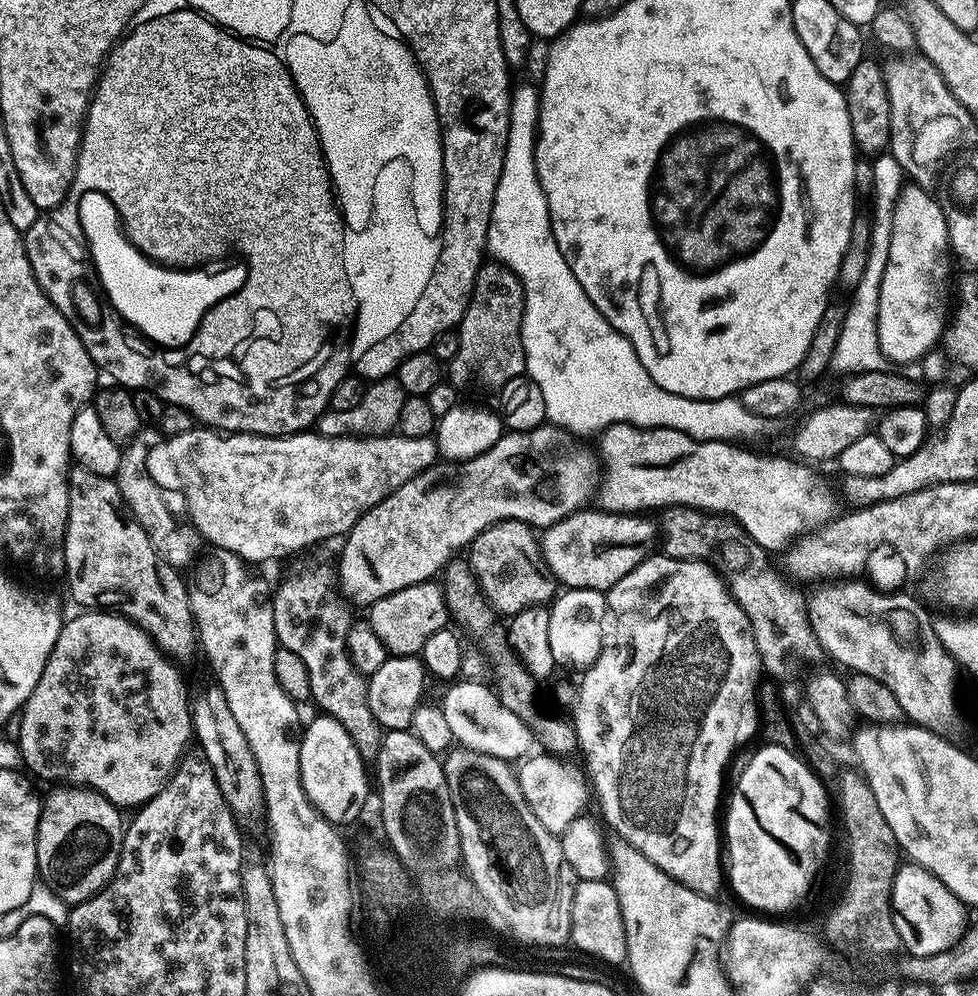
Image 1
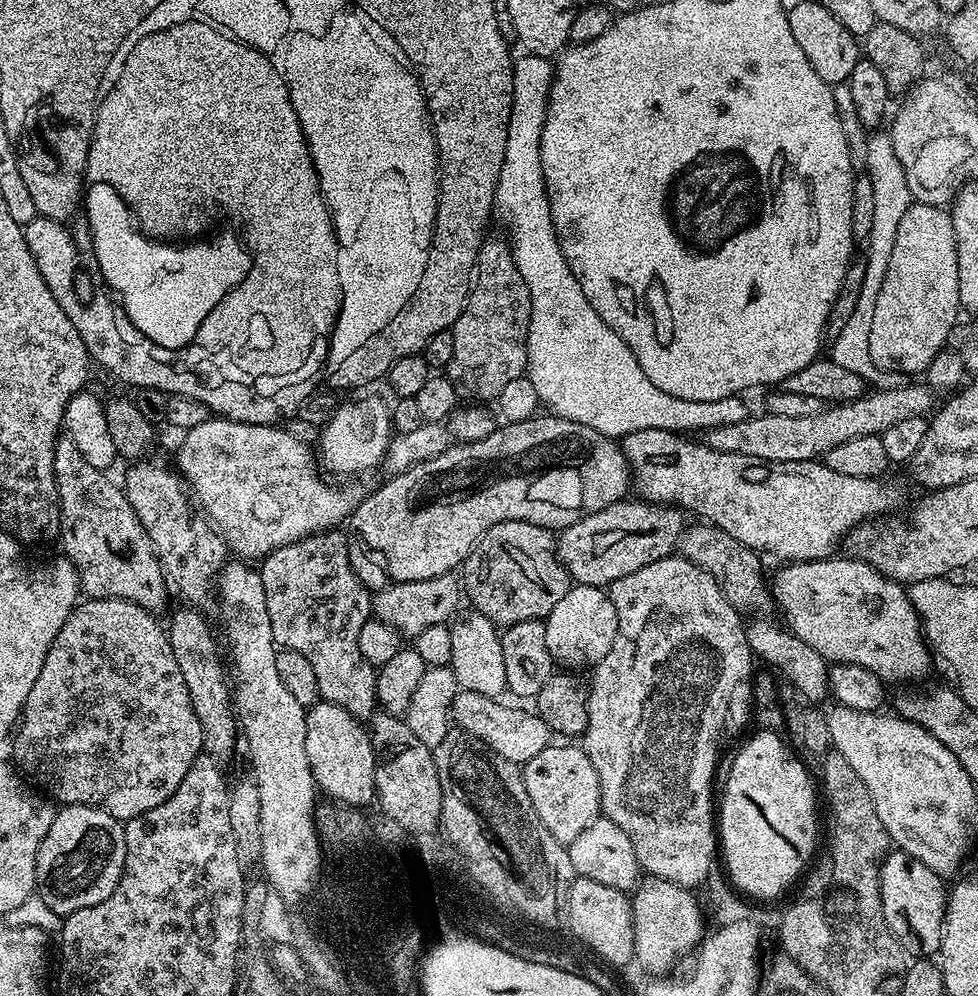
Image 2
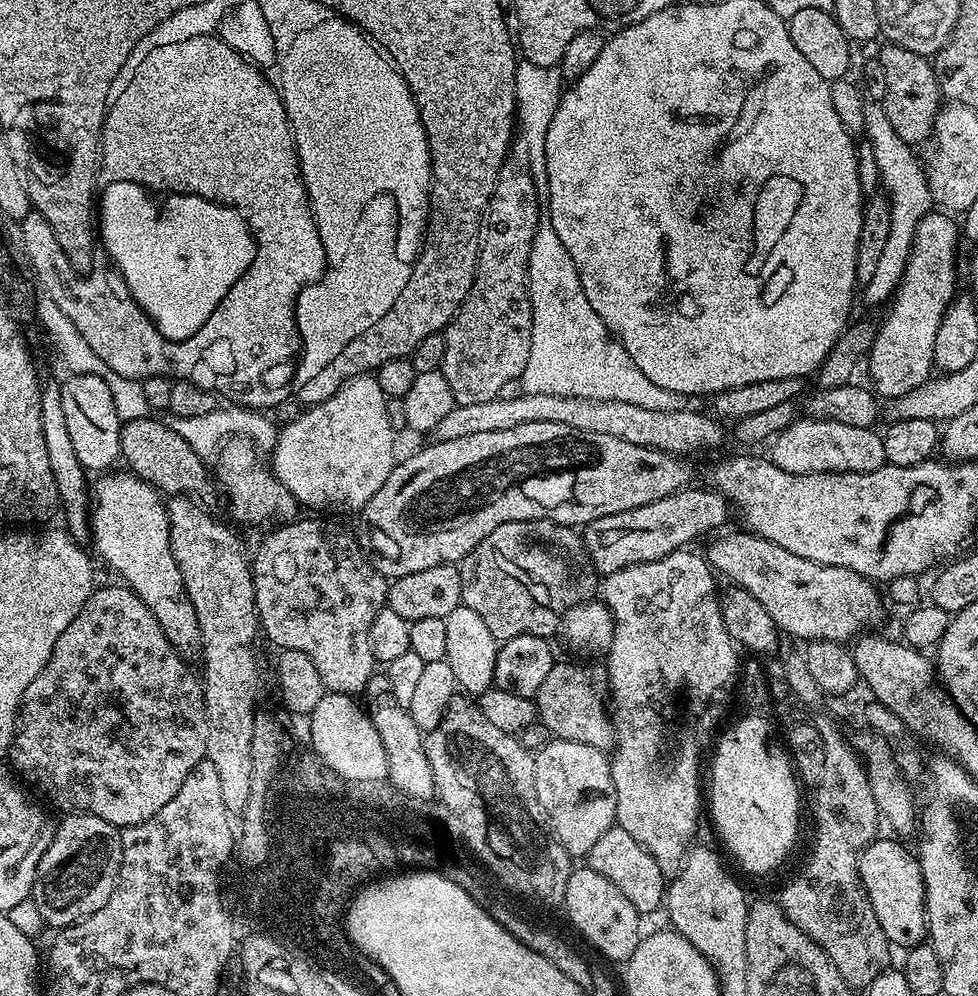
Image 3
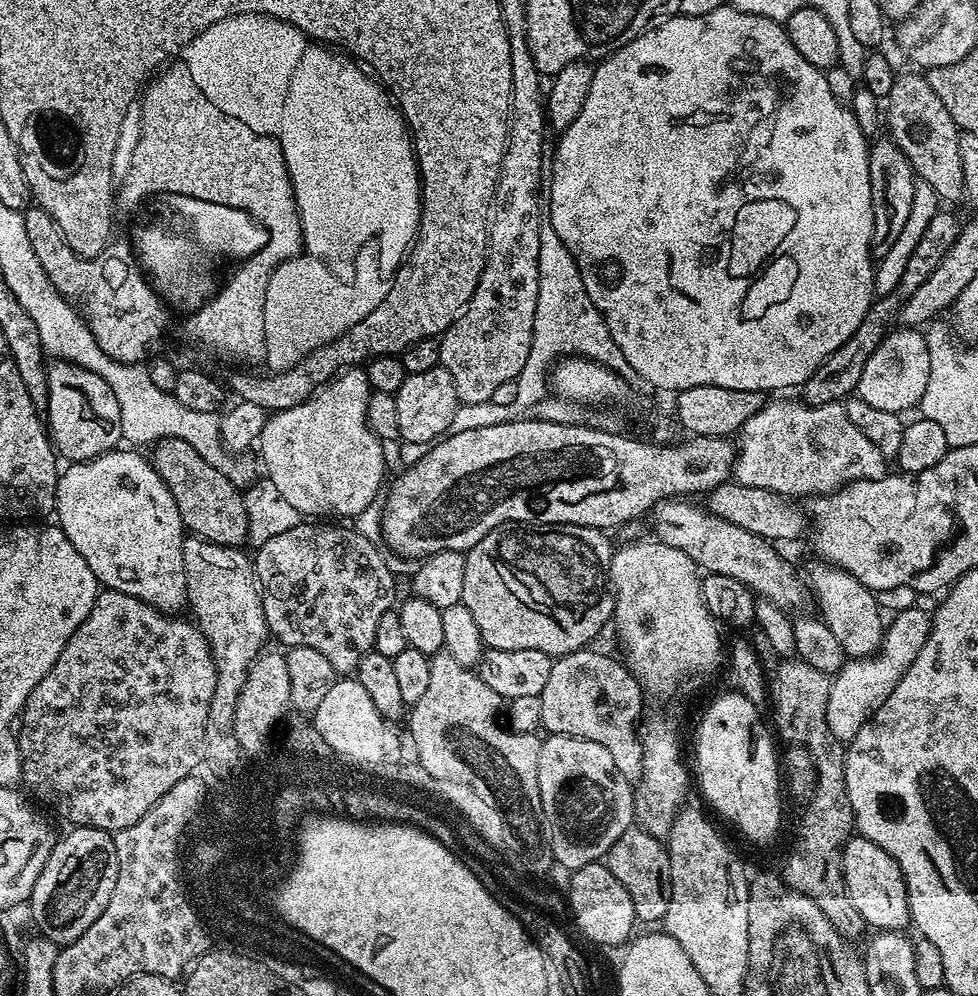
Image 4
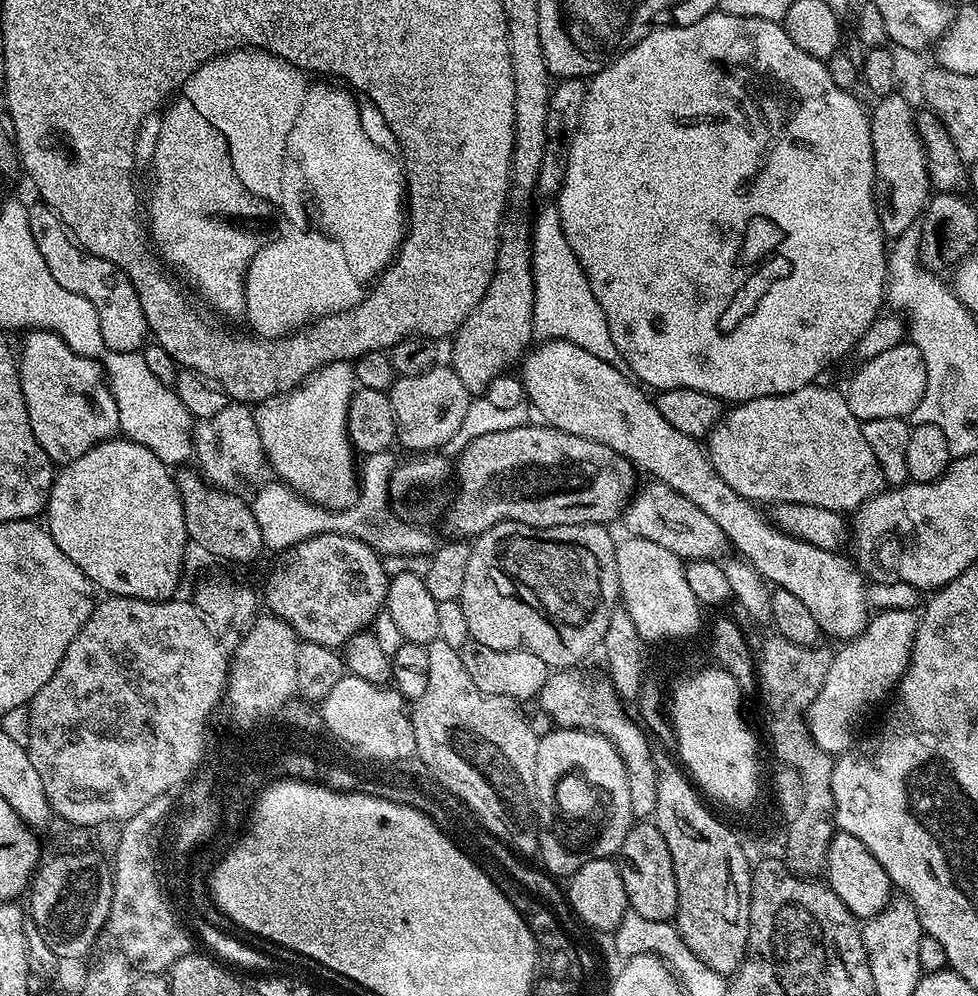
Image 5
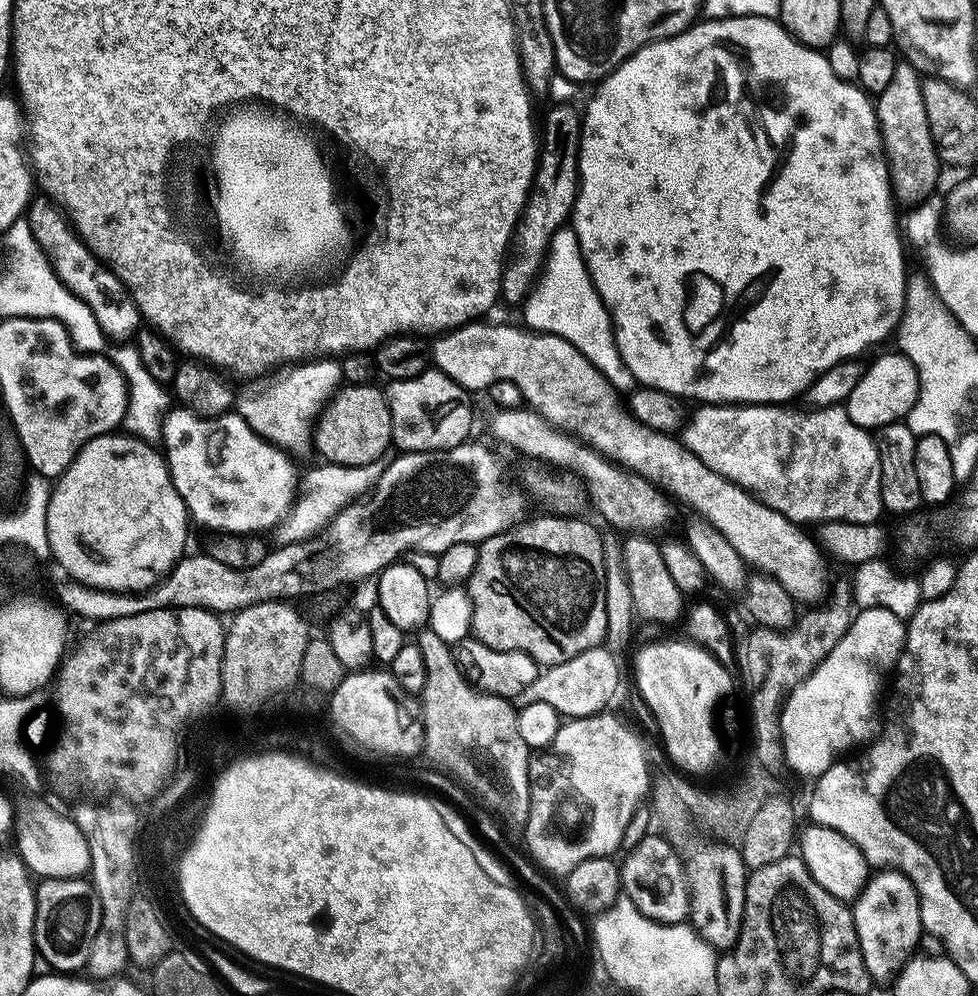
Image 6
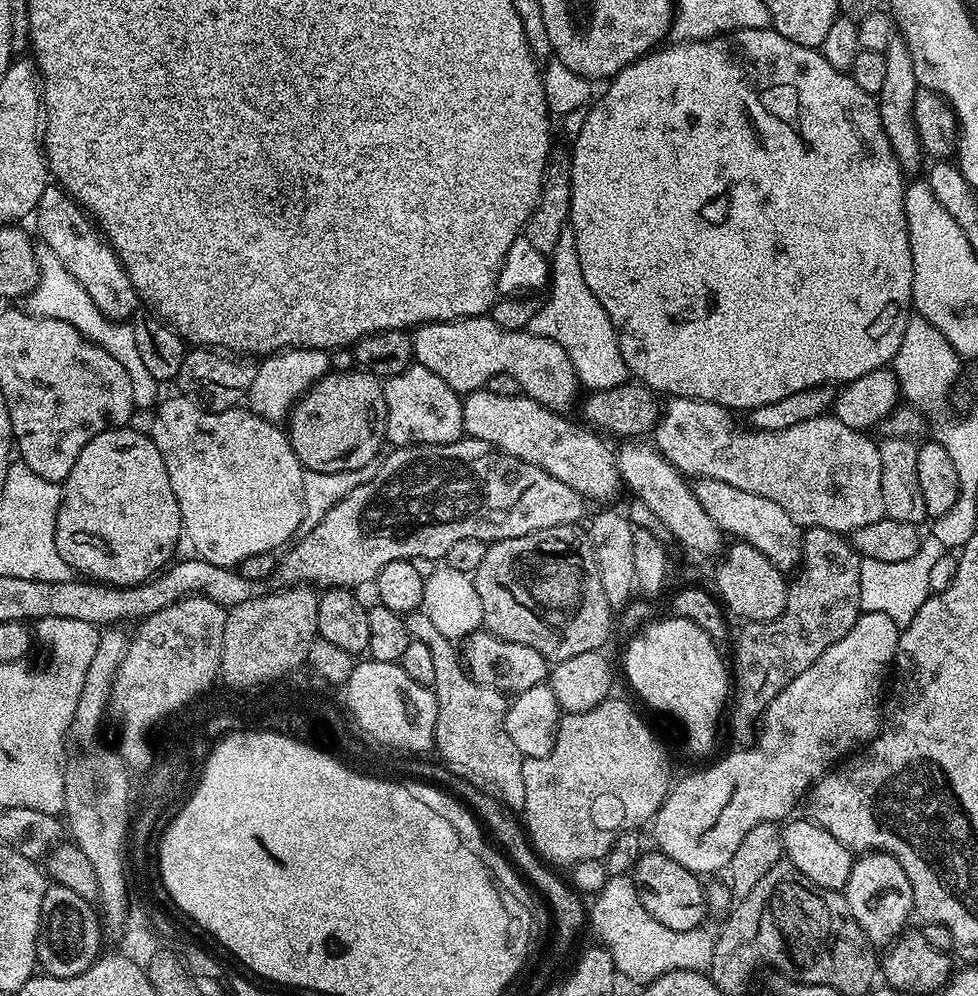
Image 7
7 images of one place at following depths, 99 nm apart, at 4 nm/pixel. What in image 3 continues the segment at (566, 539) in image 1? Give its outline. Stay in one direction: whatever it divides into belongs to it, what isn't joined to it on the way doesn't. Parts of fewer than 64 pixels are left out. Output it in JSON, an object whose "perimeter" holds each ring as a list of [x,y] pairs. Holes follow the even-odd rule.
{"perimeter":[[[691,488],[658,502],[634,510],[622,510],[622,514],[610,514],[588,523],[582,532],[582,543],[591,567],[596,567],[601,577],[609,576],[626,566],[666,558],[670,553],[691,545],[688,544],[691,540],[706,535],[711,528],[722,527],[728,520],[729,501],[715,490],[707,492],[704,488]]]}

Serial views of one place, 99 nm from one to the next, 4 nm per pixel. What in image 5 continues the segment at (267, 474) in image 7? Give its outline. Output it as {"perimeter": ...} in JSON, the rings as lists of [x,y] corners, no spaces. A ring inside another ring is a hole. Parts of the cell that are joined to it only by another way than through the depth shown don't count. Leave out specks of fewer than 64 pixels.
{"perimeter":[[[229,403],[222,414],[214,414],[214,418],[203,421],[199,427],[194,432],[195,463],[209,484],[225,490],[240,490],[247,480],[259,474],[260,467],[265,467],[266,457],[255,426],[253,409],[247,403]]]}

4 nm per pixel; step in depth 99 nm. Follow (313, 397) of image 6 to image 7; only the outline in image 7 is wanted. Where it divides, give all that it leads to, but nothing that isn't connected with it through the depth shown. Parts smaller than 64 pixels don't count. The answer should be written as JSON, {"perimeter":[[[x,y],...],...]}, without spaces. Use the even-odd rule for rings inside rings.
{"perimeter":[[[288,348],[269,353],[259,364],[248,392],[246,388],[247,407],[264,420],[280,422],[291,413],[292,405],[330,370],[331,355],[325,349]]]}

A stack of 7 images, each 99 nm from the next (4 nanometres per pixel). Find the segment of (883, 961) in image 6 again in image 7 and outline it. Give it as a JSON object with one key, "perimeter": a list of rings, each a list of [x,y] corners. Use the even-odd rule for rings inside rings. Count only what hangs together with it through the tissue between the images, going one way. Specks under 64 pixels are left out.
{"perimeter":[[[865,852],[852,861],[850,878],[843,889],[850,914],[862,926],[866,938],[873,946],[887,946],[909,927],[908,919],[913,919],[912,887],[906,870],[885,852]]]}

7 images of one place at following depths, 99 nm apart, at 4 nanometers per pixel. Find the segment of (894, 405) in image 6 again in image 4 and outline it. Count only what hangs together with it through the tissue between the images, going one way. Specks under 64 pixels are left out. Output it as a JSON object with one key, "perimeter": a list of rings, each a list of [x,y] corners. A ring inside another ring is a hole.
{"perimeter":[[[900,326],[889,331],[866,362],[855,386],[855,395],[866,402],[866,406],[877,410],[904,414],[907,408],[915,409],[922,394],[926,394],[926,382],[930,382],[930,350],[926,350],[924,338],[925,333],[915,327]]]}

